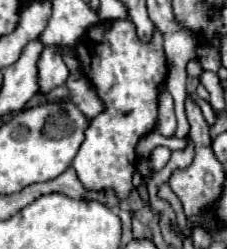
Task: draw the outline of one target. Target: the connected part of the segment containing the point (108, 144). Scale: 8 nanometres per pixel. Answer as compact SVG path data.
M129 19L99 21L77 39L75 55L83 75L105 107L85 129L85 141L73 161L73 169L87 189L115 189L119 199L125 199L133 189L131 177L137 167L137 143L157 125L157 97L167 77L163 33L155 29L151 43L143 43Z

